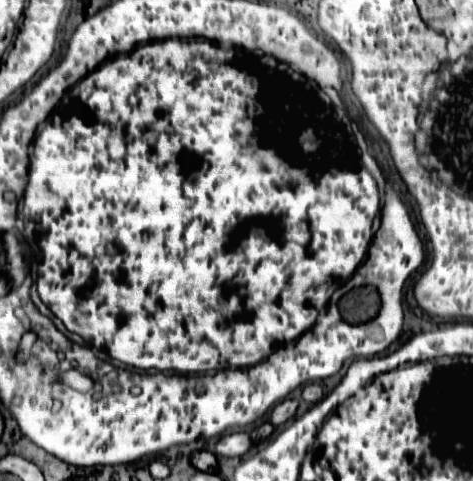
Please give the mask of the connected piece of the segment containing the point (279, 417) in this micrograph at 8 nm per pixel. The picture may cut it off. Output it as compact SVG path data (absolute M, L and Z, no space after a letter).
M291 398L283 400L281 404L277 404L277 406L273 408L273 412L271 412L271 424L273 424L273 426L285 424L285 422L295 414L295 410L297 410L297 400L291 400Z

